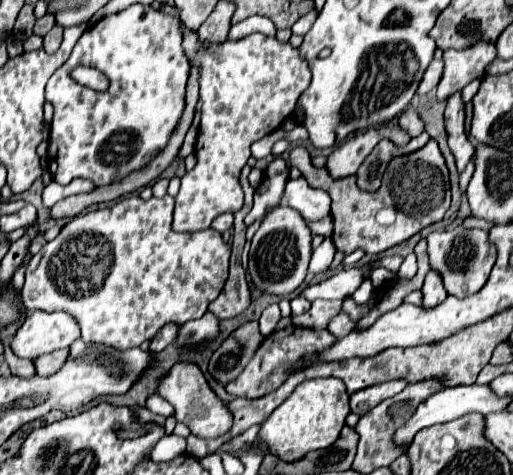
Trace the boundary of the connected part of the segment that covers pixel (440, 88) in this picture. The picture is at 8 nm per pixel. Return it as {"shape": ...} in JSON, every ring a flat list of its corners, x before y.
{"shape":[[477,42,465,50,447,50,443,54,443,76,437,84,437,100,447,100,475,78,483,78,485,66,497,56,495,46]]}

